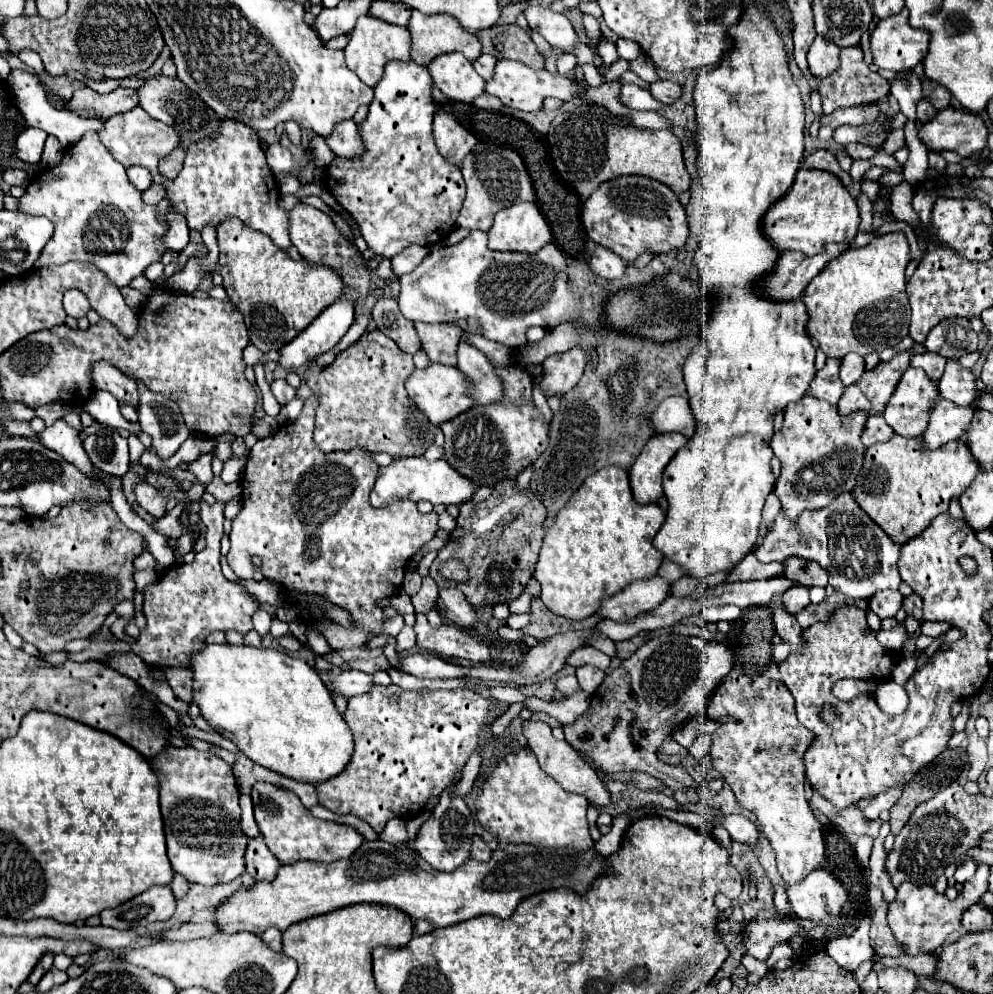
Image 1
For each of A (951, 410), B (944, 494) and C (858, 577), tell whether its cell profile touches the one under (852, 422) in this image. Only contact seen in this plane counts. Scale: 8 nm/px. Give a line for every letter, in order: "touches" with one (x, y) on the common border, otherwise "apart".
A: apart
B: touches (859, 470)
C: touches (812, 510)

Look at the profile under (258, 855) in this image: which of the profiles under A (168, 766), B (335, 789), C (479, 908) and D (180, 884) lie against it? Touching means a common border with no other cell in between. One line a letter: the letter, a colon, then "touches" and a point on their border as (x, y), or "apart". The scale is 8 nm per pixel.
A: touches (243, 855)
B: apart
C: touches (272, 879)
D: apart

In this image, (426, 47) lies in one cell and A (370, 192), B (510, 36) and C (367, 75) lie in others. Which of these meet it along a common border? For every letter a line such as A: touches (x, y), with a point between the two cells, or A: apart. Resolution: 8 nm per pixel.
A: touches (418, 63)
B: touches (479, 42)
C: touches (410, 42)

